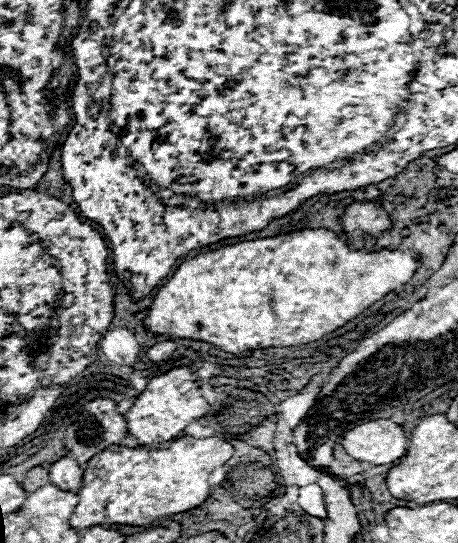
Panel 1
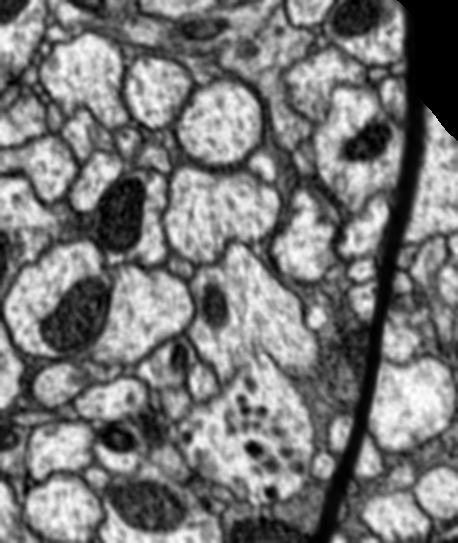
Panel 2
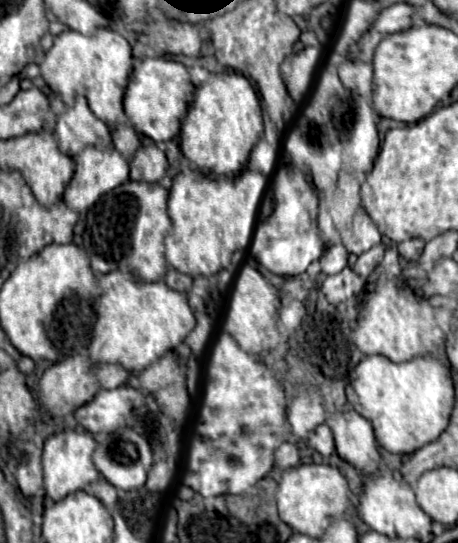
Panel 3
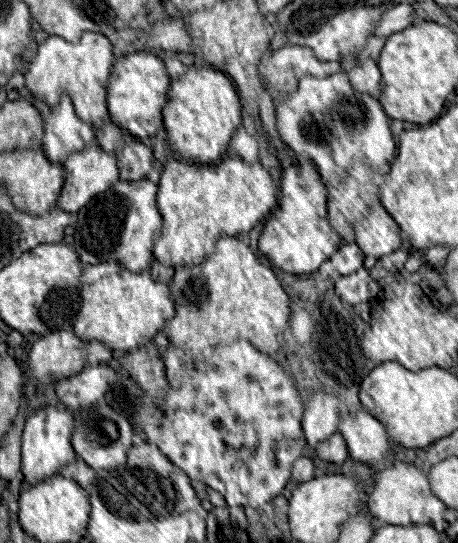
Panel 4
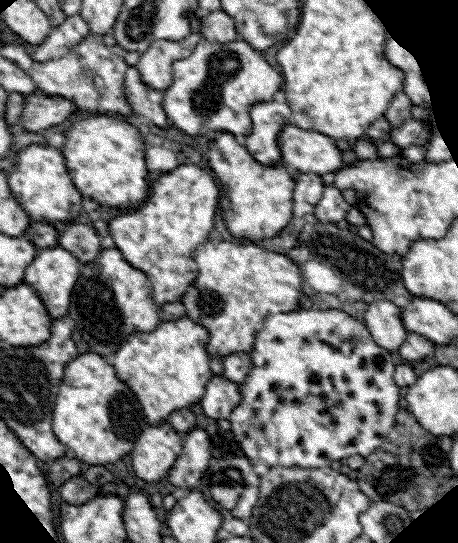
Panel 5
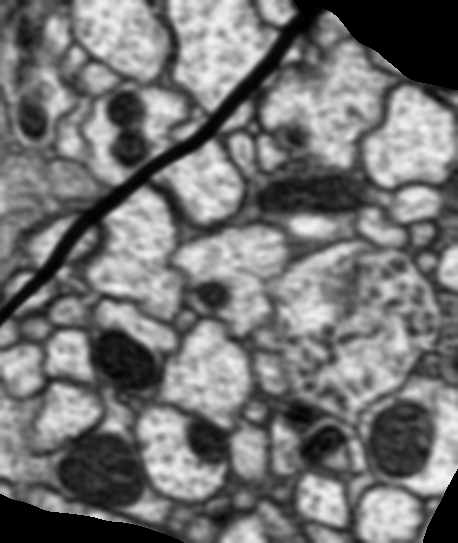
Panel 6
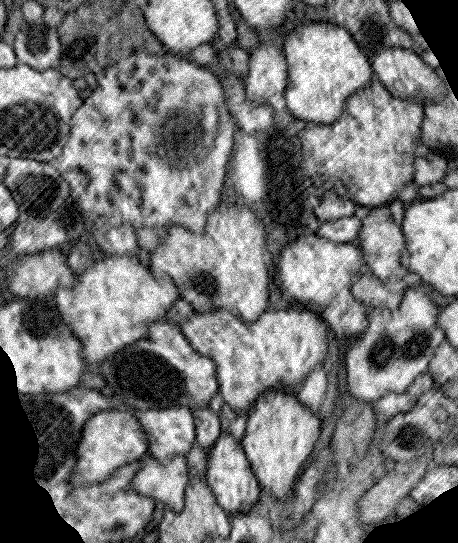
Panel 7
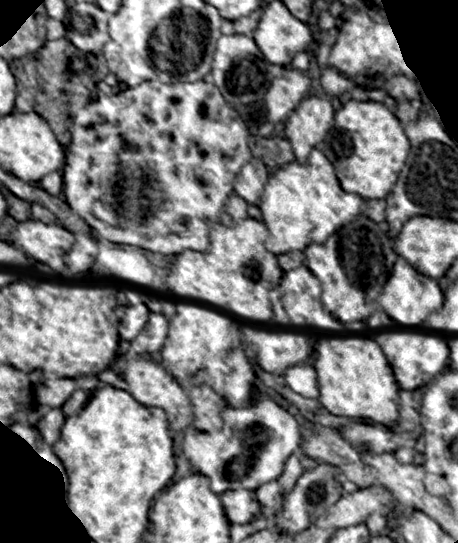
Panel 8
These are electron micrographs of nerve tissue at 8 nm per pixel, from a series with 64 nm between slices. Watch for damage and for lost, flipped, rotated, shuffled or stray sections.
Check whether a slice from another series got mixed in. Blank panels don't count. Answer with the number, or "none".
1

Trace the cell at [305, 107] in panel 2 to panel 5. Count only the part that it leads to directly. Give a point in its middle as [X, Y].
[155, 64]

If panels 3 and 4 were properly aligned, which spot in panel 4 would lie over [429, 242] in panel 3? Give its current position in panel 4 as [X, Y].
[452, 252]

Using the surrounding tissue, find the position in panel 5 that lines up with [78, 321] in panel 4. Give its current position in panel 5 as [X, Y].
[148, 413]

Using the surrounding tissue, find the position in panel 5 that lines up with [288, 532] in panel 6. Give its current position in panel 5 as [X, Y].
[147, 535]

